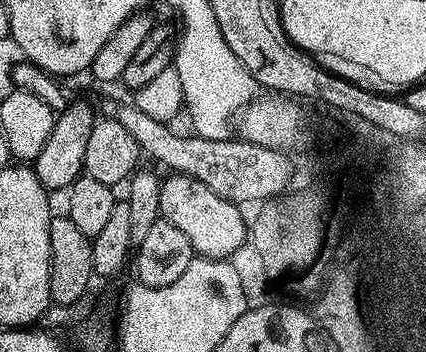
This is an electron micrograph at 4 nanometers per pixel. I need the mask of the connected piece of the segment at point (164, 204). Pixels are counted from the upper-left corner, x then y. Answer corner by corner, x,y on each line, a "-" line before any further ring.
170,174
161,181
159,190
161,219
172,222
176,230
181,230
188,242
192,242
198,256
207,256
209,260
230,260
242,247
247,247
248,220
242,217
243,209
220,198
216,190
208,190
204,182
191,176

